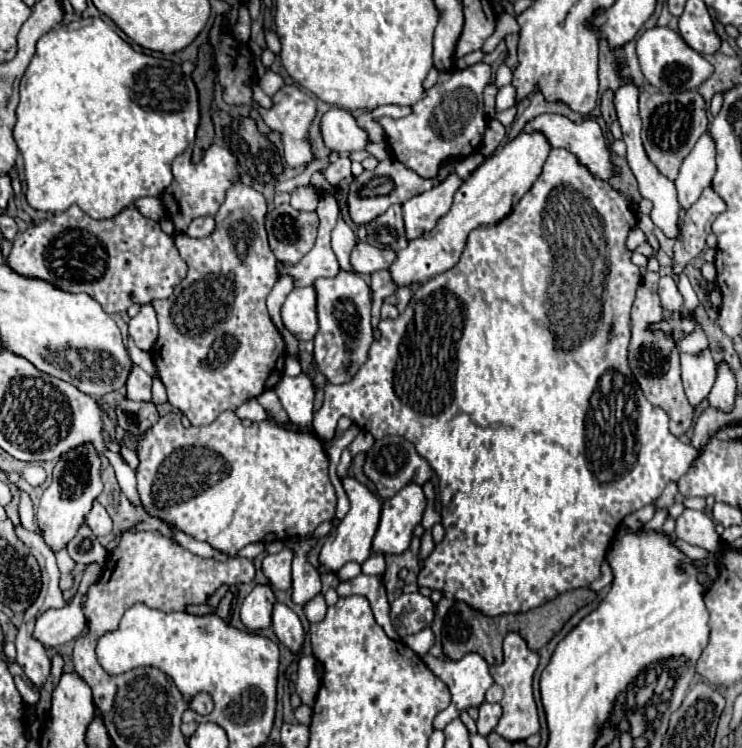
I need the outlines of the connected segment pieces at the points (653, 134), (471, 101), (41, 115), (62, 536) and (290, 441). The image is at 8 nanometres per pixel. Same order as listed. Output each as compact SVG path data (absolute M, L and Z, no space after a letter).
M642 90L640 116L642 116L642 144L646 148L650 162L658 168L660 174L674 181L678 176L682 160L708 128L704 98L696 90L680 92L680 94L662 94L660 90Z
M478 62L464 70L456 70L444 80L436 82L422 100L412 106L412 114L400 120L378 118L376 122L386 132L392 156L420 178L434 178L446 160L462 160L478 152L484 130L488 126L482 102L482 90L492 80L490 66Z
M80 18L66 26L54 28L40 36L36 44L36 54L22 76L20 82L20 104L16 108L16 126L12 128L14 142L24 158L26 170L26 200L34 210L42 212L64 212L72 204L78 204L90 218L102 220L112 218L124 208L128 208L134 200L142 196L158 196L172 182L172 160L182 154L196 136L198 128L198 90L190 76L184 72L168 72L168 60L154 58L150 54L134 50L126 40L122 40L102 18Z
M86 442L86 444L80 444L72 450L68 450L66 454L62 454L62 458L54 466L52 484L42 494L40 506L36 510L36 520L38 520L38 526L42 530L44 542L52 550L64 548L70 542L70 538L74 538L74 534L78 532L86 514L90 512L94 500L100 496L100 492L104 488L102 478L100 478L102 462L98 456L100 454L96 452L94 444Z
M168 412L166 416L162 416L150 428L150 434L146 434L146 438L142 438L142 442L138 442L136 452L138 452L138 458L140 458L140 468L138 468L136 478L138 478L138 492L140 492L140 500L142 500L144 510L150 516L174 522L186 534L194 536L196 540L208 542L214 550L224 552L228 556L236 556L244 546L248 546L252 542L264 542L264 544L274 542L274 540L286 542L292 536L304 536L304 534L312 532L318 524L322 524L326 520L332 520L334 514L336 514L336 490L334 490L334 486L330 482L330 476L328 476L328 464L330 464L328 462L328 454L324 450L322 440L316 434L312 434L312 432L286 430L286 428L282 428L282 426L270 422L270 420L252 422L252 426L244 426L234 412L222 412L208 426L190 426L190 428L184 428L182 422L180 422L180 414Z

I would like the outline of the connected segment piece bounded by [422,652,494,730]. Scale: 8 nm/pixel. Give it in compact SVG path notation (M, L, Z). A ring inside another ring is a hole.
M472 652L472 654L466 654L466 656L460 658L460 660L438 660L438 658L426 654L422 660L424 660L426 666L430 666L430 670L448 686L448 690L450 690L450 694L452 694L450 706L444 708L444 710L434 718L434 728L436 728L436 730L444 730L446 724L452 722L454 718L458 718L462 710L468 710L468 708L472 708L472 706L480 706L480 704L484 702L486 690L494 684L492 676L490 676L490 672L488 672L488 664L486 664L486 660L484 660L480 654L474 654L474 652Z

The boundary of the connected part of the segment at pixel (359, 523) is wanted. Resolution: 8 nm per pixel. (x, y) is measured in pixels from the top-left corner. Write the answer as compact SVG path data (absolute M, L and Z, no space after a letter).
M346 476L342 480L342 486L344 486L344 490L348 494L350 510L342 518L342 522L338 524L338 528L332 534L328 534L328 538L326 538L324 546L322 546L322 552L320 552L320 570L322 572L338 572L350 560L364 562L370 556L372 538L374 538L378 522L380 522L382 500L374 492L370 492L364 484L360 484L358 480L352 480L350 476Z

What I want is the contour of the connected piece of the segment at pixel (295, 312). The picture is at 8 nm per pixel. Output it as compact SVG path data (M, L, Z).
M312 286L294 288L280 310L284 326L302 342L312 340L318 332L316 294Z

